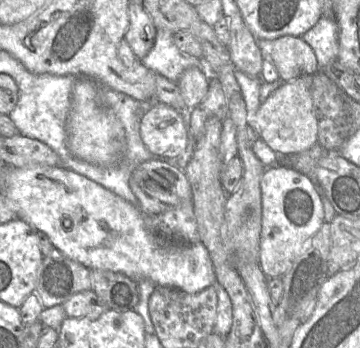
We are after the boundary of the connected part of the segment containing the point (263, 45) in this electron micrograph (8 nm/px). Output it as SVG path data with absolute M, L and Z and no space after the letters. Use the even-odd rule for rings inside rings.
M286 35L273 40L257 40L257 45L264 60L275 66L279 79L284 82L318 71L315 53L301 37Z

